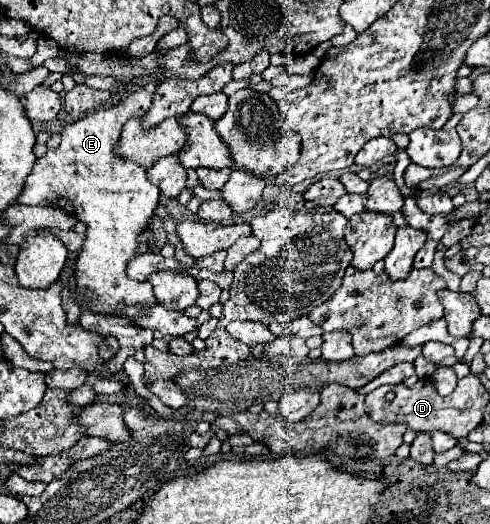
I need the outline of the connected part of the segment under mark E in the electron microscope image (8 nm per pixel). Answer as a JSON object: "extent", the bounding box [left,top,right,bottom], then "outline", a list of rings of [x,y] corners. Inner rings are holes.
{"extent":[16,82,160,314],"outline":[[[154,82],[142,84],[118,106],[86,114],[74,124],[66,124],[60,148],[50,150],[36,160],[34,170],[28,174],[24,190],[16,200],[18,204],[30,206],[64,208],[88,224],[86,240],[76,262],[76,284],[80,286],[78,290],[88,288],[98,296],[96,302],[88,304],[94,312],[122,314],[120,302],[128,306],[156,302],[148,282],[136,282],[126,276],[126,264],[136,256],[138,236],[158,206],[160,190],[146,178],[144,168],[114,156],[114,146],[120,140],[126,120],[144,116],[150,110],[156,92],[154,86]]]}

